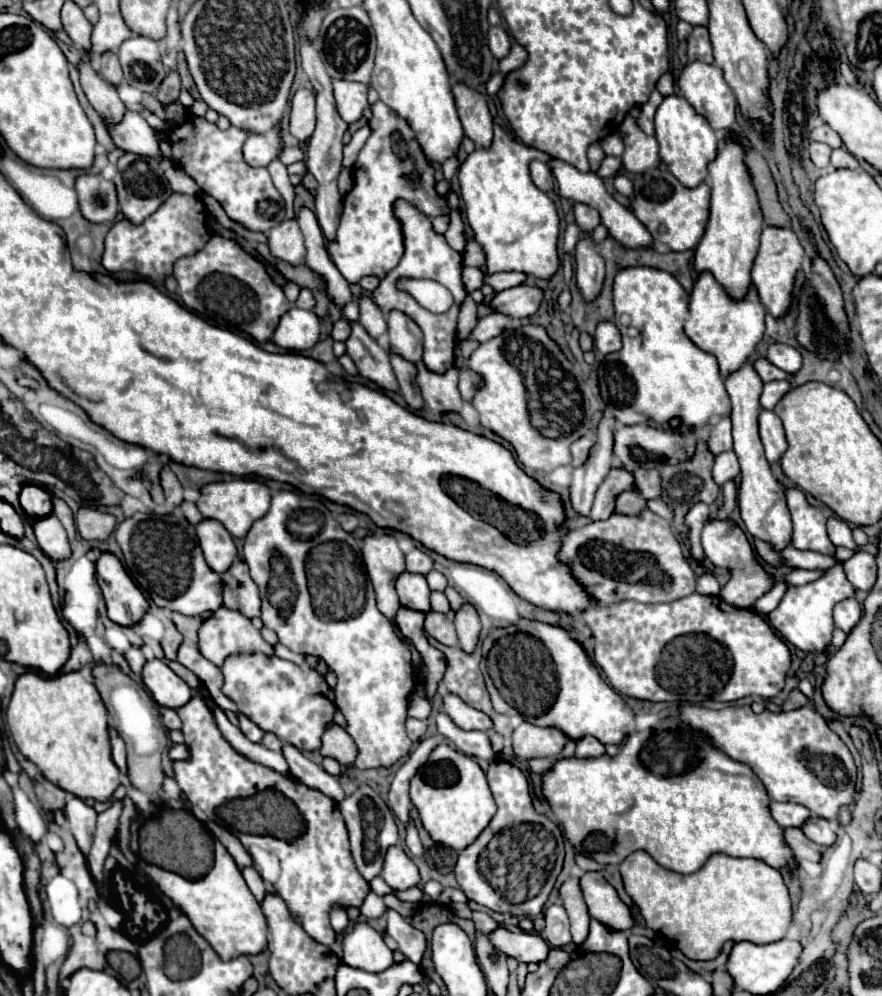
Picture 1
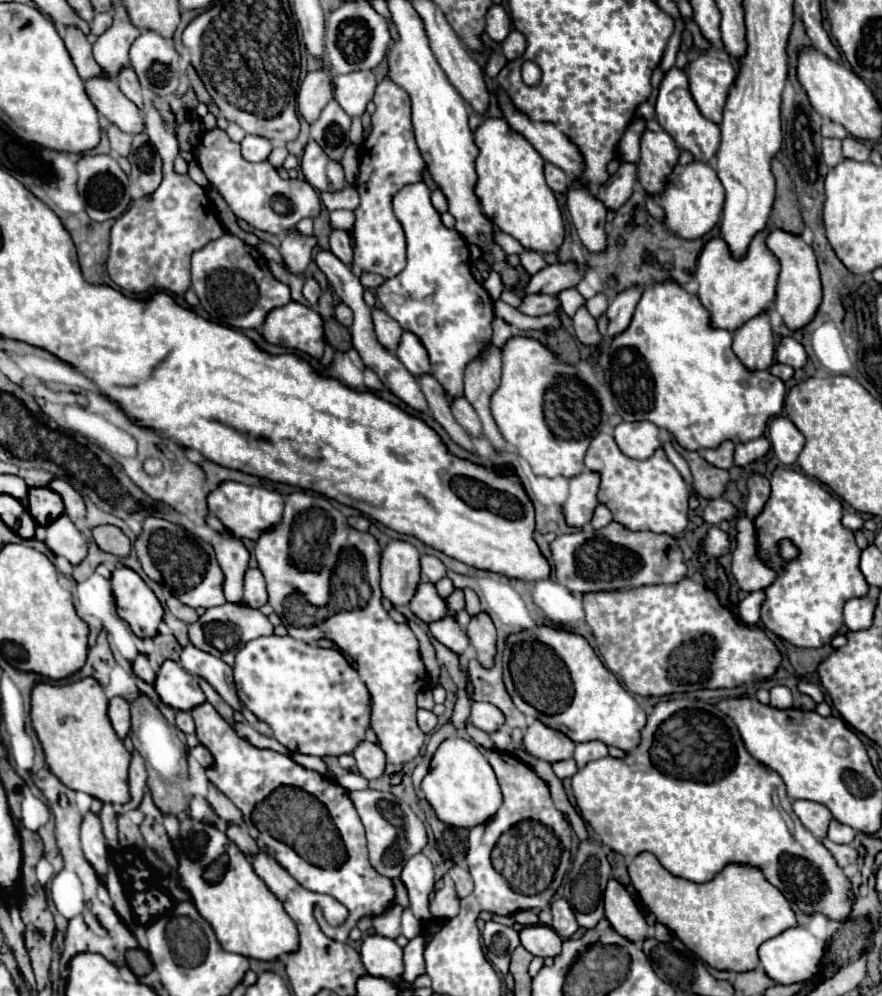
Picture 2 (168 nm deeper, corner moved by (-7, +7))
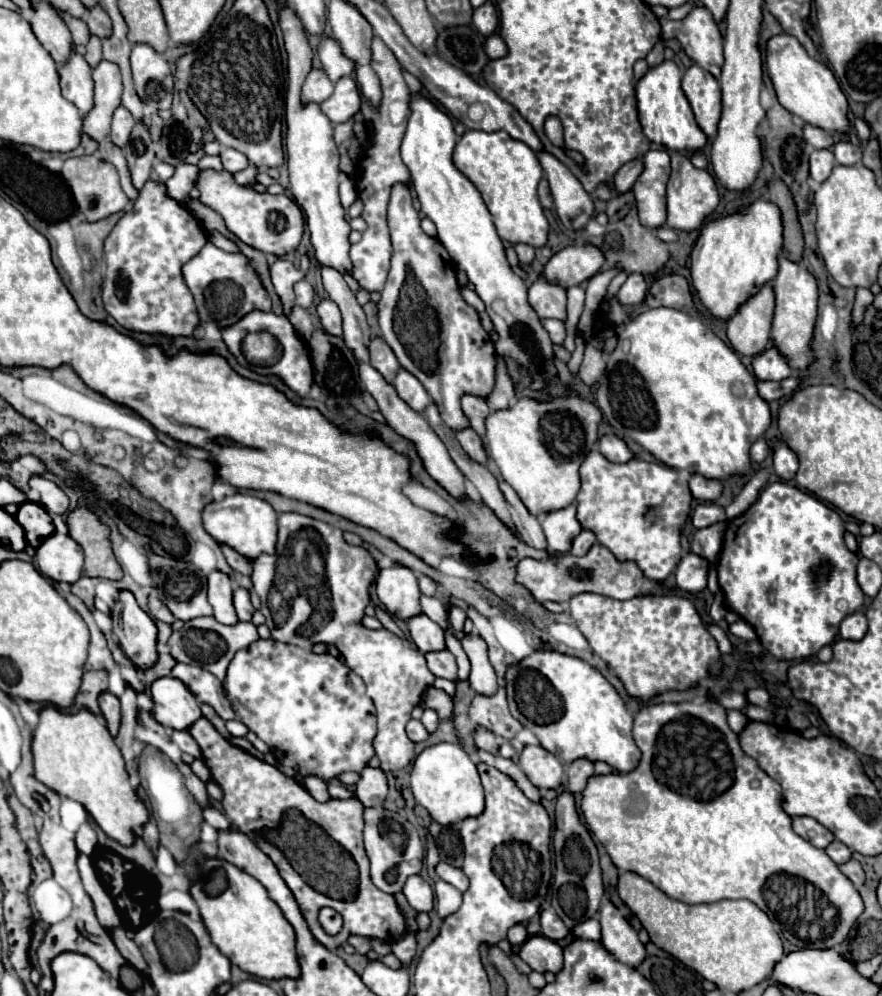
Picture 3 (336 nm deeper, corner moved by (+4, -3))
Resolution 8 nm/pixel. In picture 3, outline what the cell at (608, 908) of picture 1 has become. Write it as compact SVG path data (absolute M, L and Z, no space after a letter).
M603 900L599 908L599 922L603 934L601 942L605 950L613 954L621 964L637 968L645 960L645 946L631 924L609 900Z

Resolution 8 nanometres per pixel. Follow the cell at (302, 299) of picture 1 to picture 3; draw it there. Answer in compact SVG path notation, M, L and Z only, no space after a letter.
M299 280L297 284L295 284L295 294L297 294L297 306L301 306L301 308L309 308L311 304L313 304L313 296L315 296L315 292L313 292L313 286L307 282L307 280Z

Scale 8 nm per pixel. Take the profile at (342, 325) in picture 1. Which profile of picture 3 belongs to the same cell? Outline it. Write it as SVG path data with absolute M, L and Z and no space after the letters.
M321 300L317 304L317 314L321 318L321 324L323 324L323 330L327 334L333 334L333 336L341 336L343 334L343 328L341 328L341 312L337 308L337 304L333 300Z

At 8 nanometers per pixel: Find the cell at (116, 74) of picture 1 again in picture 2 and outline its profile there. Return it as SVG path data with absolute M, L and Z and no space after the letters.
M124 66L120 72L118 72L118 76L116 76L116 84L118 84L118 88L134 102L134 104L138 104L140 108L142 108L142 88L140 88L140 82L138 82L138 76L136 76L136 72L130 68L130 66Z

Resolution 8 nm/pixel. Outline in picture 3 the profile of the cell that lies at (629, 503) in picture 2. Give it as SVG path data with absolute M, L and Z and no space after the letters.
M591 452L581 466L581 490L577 494L577 520L583 530L591 530L597 544L607 548L619 562L633 560L647 580L663 582L681 560L681 530L691 512L691 492L687 486L689 474L667 468L657 462L629 460L623 464L613 464L601 456L601 452Z

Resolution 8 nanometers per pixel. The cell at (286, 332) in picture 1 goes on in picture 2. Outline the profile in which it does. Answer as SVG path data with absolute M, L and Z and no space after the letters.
M298 302L286 304L286 308L274 308L266 318L262 336L273 345L294 348L314 358L322 358L324 330L322 316Z

